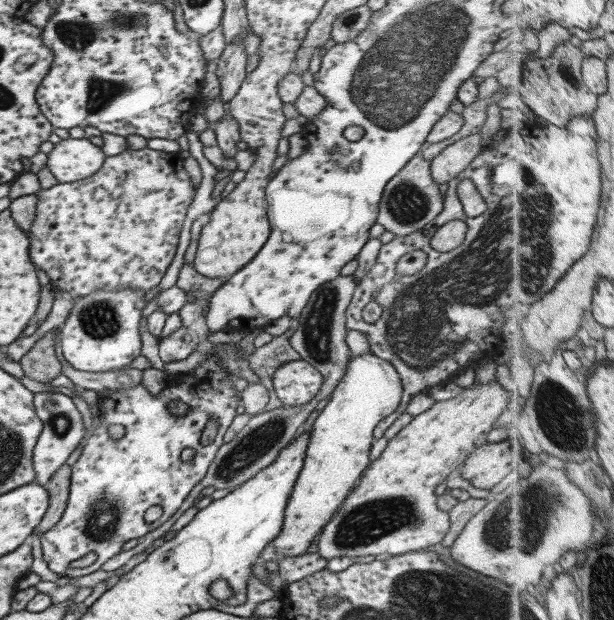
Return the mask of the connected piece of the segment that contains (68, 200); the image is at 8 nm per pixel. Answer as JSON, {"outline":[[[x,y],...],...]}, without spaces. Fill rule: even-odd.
{"outline":[[[144,147],[140,150],[127,148],[117,156],[108,156],[98,172],[91,177],[83,178],[76,182],[56,183],[46,190],[40,190],[37,195],[35,217],[30,230],[26,233],[30,241],[29,257],[37,270],[43,270],[49,278],[49,282],[59,290],[65,290],[78,299],[94,292],[95,290],[124,290],[125,288],[139,288],[140,290],[150,290],[157,287],[162,280],[168,266],[172,264],[176,248],[178,248],[178,238],[182,223],[186,216],[186,211],[194,196],[196,189],[193,180],[190,179],[188,171],[184,168],[184,156],[180,152],[168,153],[160,150],[153,150]]]}

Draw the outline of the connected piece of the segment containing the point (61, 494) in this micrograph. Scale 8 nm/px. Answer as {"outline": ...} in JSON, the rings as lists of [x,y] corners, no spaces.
{"outline":[[[65,462],[44,486],[49,495],[49,505],[40,526],[35,528],[38,534],[44,534],[60,520],[69,497],[70,477],[71,467]]]}

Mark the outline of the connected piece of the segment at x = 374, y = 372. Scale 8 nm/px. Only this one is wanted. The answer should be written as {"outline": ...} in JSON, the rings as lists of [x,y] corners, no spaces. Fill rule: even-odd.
{"outline":[[[371,351],[359,357],[350,357],[344,377],[340,379],[336,389],[331,394],[330,401],[321,410],[316,418],[310,438],[307,444],[307,451],[304,457],[304,464],[299,472],[294,490],[288,499],[285,508],[285,519],[281,526],[281,532],[272,540],[278,551],[286,554],[284,557],[302,556],[310,546],[313,538],[319,530],[333,518],[334,512],[342,501],[348,496],[350,490],[357,484],[356,480],[361,478],[364,470],[368,467],[370,448],[375,442],[373,432],[377,425],[389,414],[393,414],[399,407],[401,396],[404,394],[404,386],[398,372],[392,363],[376,357]]]}

